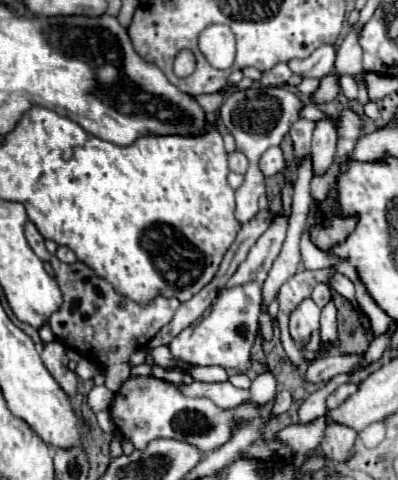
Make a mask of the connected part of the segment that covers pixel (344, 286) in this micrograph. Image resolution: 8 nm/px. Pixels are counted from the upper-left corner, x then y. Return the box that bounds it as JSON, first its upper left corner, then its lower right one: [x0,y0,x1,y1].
[330,273,358,309]

